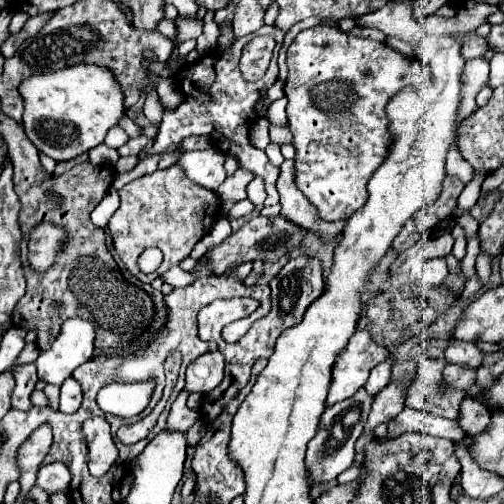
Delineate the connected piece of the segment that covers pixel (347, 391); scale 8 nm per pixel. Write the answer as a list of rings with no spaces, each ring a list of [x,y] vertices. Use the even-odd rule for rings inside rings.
[[[357,330],[353,338],[349,338],[345,352],[341,352],[333,364],[333,378],[325,406],[333,406],[345,398],[351,398],[359,388],[365,386],[369,370],[381,364],[385,358],[389,358],[389,352],[377,346],[369,332]]]

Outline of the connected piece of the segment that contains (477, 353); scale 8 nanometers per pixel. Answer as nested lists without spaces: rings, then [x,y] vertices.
[[[451,344],[445,350],[445,358],[449,364],[461,364],[475,370],[483,364],[483,354],[475,344]]]

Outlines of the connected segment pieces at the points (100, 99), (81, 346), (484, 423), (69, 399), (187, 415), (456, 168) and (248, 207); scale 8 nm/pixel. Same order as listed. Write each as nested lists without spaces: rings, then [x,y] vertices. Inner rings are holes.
[[[69,66],[49,74],[35,74],[21,82],[23,130],[39,152],[55,162],[73,160],[105,140],[109,128],[117,126],[123,110],[123,92],[113,72],[101,66]]]
[[[81,318],[65,320],[51,348],[43,350],[35,360],[39,378],[51,384],[63,384],[77,366],[93,358],[93,340],[95,328],[91,322]]]
[[[465,398],[461,404],[461,420],[459,426],[465,430],[469,436],[479,436],[489,428],[491,422],[491,412],[481,406],[477,400]]]
[[[69,378],[63,384],[63,400],[59,400],[59,410],[63,414],[73,414],[79,410],[81,400],[83,400],[83,392],[81,392],[79,382],[75,378]]]
[[[181,392],[171,408],[171,414],[167,416],[167,426],[165,432],[187,432],[197,420],[201,419],[201,414],[187,410],[186,400],[189,392]]]
[[[453,140],[453,146],[449,146],[447,162],[445,162],[445,174],[447,176],[459,176],[463,182],[469,182],[473,178],[473,168],[457,154],[457,142]]]
[[[247,198],[245,200],[237,202],[228,213],[228,220],[237,219],[251,213],[255,208],[255,205]]]

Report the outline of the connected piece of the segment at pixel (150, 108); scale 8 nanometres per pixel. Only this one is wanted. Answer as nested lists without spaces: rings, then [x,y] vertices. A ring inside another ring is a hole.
[[[149,92],[145,94],[145,106],[143,106],[143,114],[149,118],[151,124],[159,124],[161,122],[161,114],[163,114],[163,108],[159,104],[159,98],[155,92]]]

